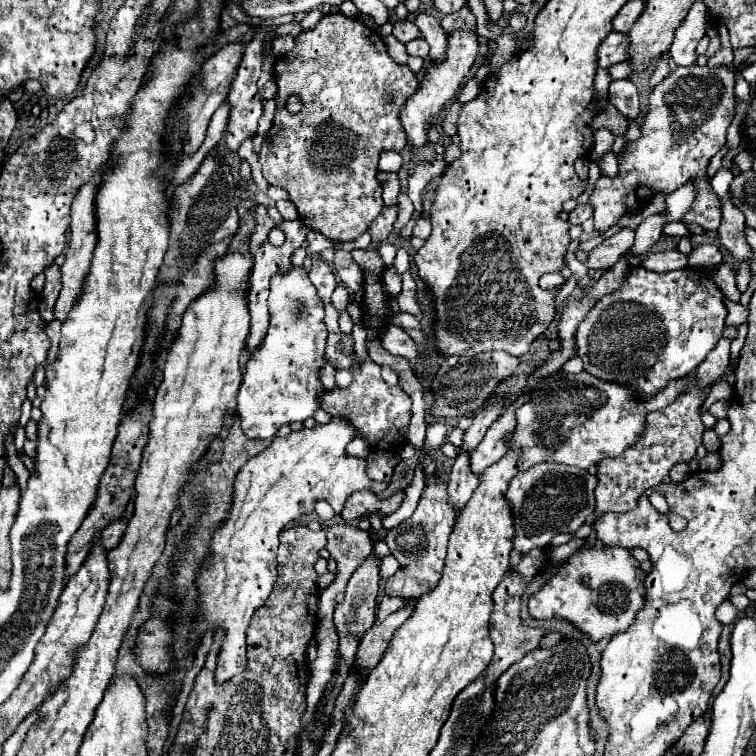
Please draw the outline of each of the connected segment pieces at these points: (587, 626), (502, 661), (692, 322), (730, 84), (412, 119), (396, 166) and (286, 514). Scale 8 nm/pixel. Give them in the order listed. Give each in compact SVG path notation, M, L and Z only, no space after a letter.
M605 546L605 548L579 550L559 568L559 572L535 596L529 598L529 612L535 618L565 618L583 632L587 632L595 642L599 642L609 634L617 634L629 628L629 622L633 622L637 610L643 606L643 586L641 586L643 578L645 572L641 572L639 562L631 558L627 548Z
M505 574L505 578L499 582L497 590L493 592L493 602L495 602L495 608L493 608L493 614L491 614L491 626L489 626L489 634L491 634L491 640L495 644L495 654L493 654L493 660L489 664L489 668L485 670L487 674L487 684L493 684L513 662L517 662L519 658L523 658L527 652L539 648L539 642L541 638L547 634L545 628L531 628L527 626L519 612L521 612L521 598L527 590L527 580L519 574Z
M633 268L625 286L619 292L601 298L577 328L577 356L583 360L589 374L609 382L633 384L643 398L651 398L657 390L665 388L667 382L687 376L705 360L723 336L725 318L725 294L709 272L681 268L657 274L647 268Z
M687 66L687 68L675 68L661 84L657 84L649 96L649 112L645 116L645 122L641 126L641 138L635 142L629 142L625 156L619 162L619 178L609 180L609 178L599 178L595 184L595 192L589 198L589 204L593 206L593 220L595 220L595 230L605 232L611 226L617 224L617 220L625 214L641 210L649 198L655 192L665 190L667 194L685 184L689 178L697 180L697 200L693 202L693 208L683 216L683 222L687 224L699 224L705 230L717 230L721 222L721 204L713 188L707 184L707 164L709 160L721 150L721 146L727 142L727 128L733 120L735 114L735 80L739 76L739 70L733 66Z
M453 30L447 36L447 50L445 60L441 62L429 62L429 68L425 70L425 76L413 96L405 100L399 112L399 122L407 134L407 146L409 150L419 150L427 144L427 130L431 128L431 122L435 122L447 102L451 102L457 96L457 90L467 80L475 60L479 54L479 42L475 30Z
M390 150L381 153L378 169L384 172L398 172L403 163L403 159L399 152Z
M331 420L329 424L317 424L315 428L303 428L299 432L291 432L287 438L275 438L269 448L261 454L251 458L235 478L235 496L231 506L231 516L227 522L217 530L211 540L211 560L209 566L201 570L197 578L197 586L201 590L201 608L197 620L197 634L203 636L211 626L225 628L225 640L221 646L221 654L217 660L217 682L227 682L235 674L245 670L245 630L253 612L265 604L269 598L275 578L277 578L277 546L279 546L279 532L287 526L287 522L301 518L303 514L313 512L315 500L327 500L335 514L339 514L347 502L347 498L357 492L371 488L373 480L367 476L363 458L353 458L345 454L345 446L355 438L355 428L347 420Z

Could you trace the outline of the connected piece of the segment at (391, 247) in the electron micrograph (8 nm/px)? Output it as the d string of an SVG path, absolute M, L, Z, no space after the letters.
M383 242L383 244L379 244L379 254L381 254L381 258L383 258L383 262L385 264L393 264L393 260L395 260L395 252L397 252L397 246L395 244L391 244L391 242Z

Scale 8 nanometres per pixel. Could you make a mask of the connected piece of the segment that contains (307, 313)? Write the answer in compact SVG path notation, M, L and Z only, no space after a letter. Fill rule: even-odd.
M293 266L289 274L273 276L267 300L271 316L269 330L261 346L245 362L243 382L237 394L237 414L249 438L275 438L275 432L283 424L307 420L321 408L321 398L327 394L319 378L319 370L327 364L325 306L321 306L321 298L317 298L317 290L307 274L303 266Z

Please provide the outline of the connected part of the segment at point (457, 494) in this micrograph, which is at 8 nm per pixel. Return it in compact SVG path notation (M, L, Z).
M463 450L459 452L453 468L451 468L451 476L449 476L449 502L455 506L455 510L459 512L465 502L471 498L473 490L477 488L479 484L479 476L473 474L469 470L469 450Z

